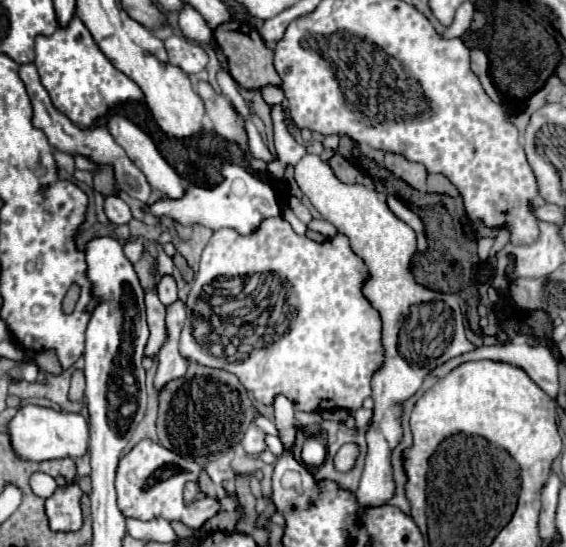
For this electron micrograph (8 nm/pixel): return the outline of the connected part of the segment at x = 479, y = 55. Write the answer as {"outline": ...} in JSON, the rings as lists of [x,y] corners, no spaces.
{"outline":[[[472,49],[472,51],[470,51],[470,61],[472,61],[472,71],[474,71],[474,75],[480,79],[482,87],[484,87],[486,93],[488,93],[488,97],[490,97],[492,101],[500,103],[502,97],[500,97],[500,93],[494,89],[494,83],[492,83],[490,75],[488,75],[488,57],[486,57],[486,53],[480,51],[480,49]]]}

